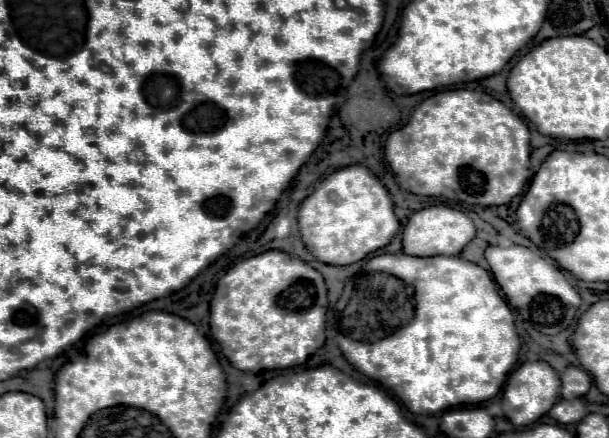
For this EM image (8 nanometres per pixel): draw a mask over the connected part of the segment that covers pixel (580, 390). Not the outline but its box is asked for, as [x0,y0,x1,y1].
[562,367,590,399]

